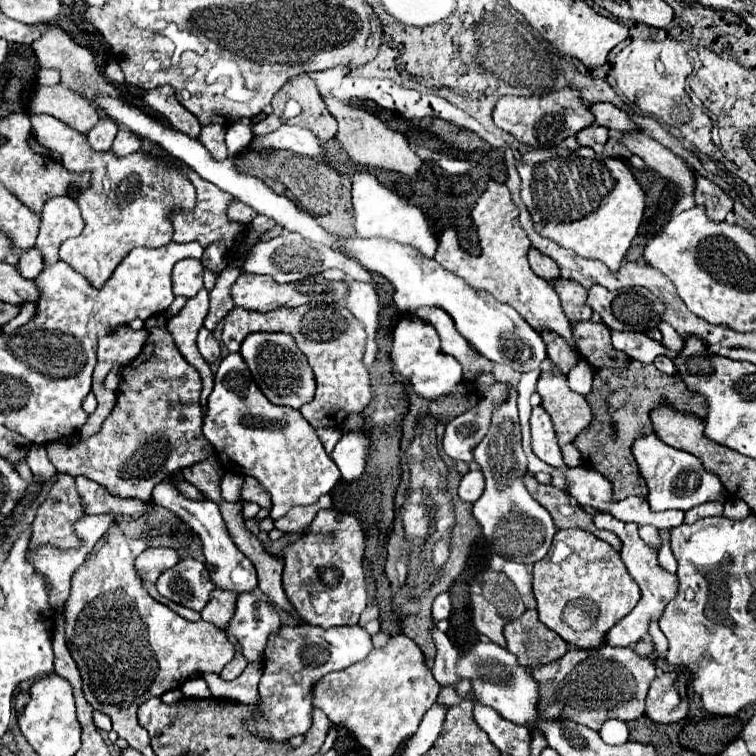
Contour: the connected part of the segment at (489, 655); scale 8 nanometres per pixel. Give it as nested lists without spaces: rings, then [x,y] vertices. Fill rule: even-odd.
[[[476,641],[468,651],[460,653],[456,661],[456,675],[460,679],[468,679],[472,685],[472,695],[476,697],[478,703],[496,709],[504,719],[512,723],[522,723],[522,725],[534,725],[538,711],[536,711],[536,701],[538,701],[538,685],[530,677],[526,669],[522,669],[516,661],[516,657],[502,649],[496,643],[484,643]]]

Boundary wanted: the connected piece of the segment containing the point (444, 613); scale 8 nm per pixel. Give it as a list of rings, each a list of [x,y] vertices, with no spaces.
[[[448,592],[441,593],[436,597],[432,605],[432,617],[435,622],[449,619],[452,612],[452,600]]]

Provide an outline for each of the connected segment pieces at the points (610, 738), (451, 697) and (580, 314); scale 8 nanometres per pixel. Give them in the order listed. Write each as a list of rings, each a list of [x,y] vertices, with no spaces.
[[[608,719],[604,721],[602,729],[598,731],[602,741],[608,745],[622,745],[628,739],[628,727],[620,719]]]
[[[440,687],[440,693],[438,693],[438,699],[436,699],[440,705],[446,705],[446,707],[452,707],[456,703],[460,703],[460,697],[448,687]]]
[[[554,281],[554,289],[560,297],[564,315],[568,317],[570,323],[578,323],[578,321],[588,321],[592,319],[592,309],[586,305],[586,289],[582,289],[582,285],[574,283],[574,281]]]

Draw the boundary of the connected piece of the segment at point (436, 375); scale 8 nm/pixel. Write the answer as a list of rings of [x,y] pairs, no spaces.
[[[404,317],[394,327],[392,335],[394,335],[394,345],[390,359],[398,367],[398,371],[412,383],[418,395],[426,399],[438,399],[440,395],[446,395],[462,381],[462,365],[454,357],[442,353],[438,335],[434,333],[434,329],[426,327],[426,323],[422,323],[418,317]]]

